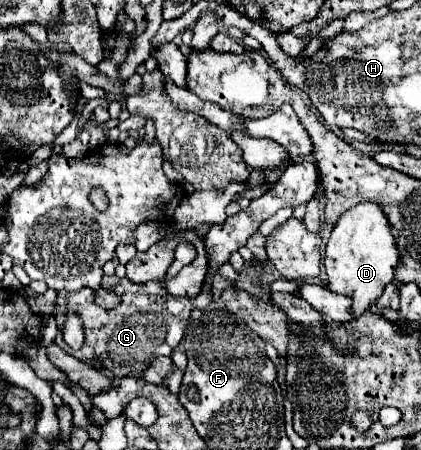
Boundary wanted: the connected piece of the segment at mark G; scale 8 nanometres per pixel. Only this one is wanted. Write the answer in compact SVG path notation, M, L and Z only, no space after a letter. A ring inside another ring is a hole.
M124 280L122 284L102 284L104 290L112 290L118 294L120 304L112 310L106 310L94 302L94 290L80 290L80 292L58 292L58 308L56 320L66 320L64 308L72 310L84 324L86 344L82 350L76 352L76 358L88 362L96 358L102 360L102 368L112 372L112 376L138 376L146 366L150 366L152 358L156 356L170 356L172 350L184 336L190 312L194 308L206 308L212 302L212 294L208 290L210 284L204 284L202 292L194 300L174 298L162 290L162 282L146 282L134 284Z

